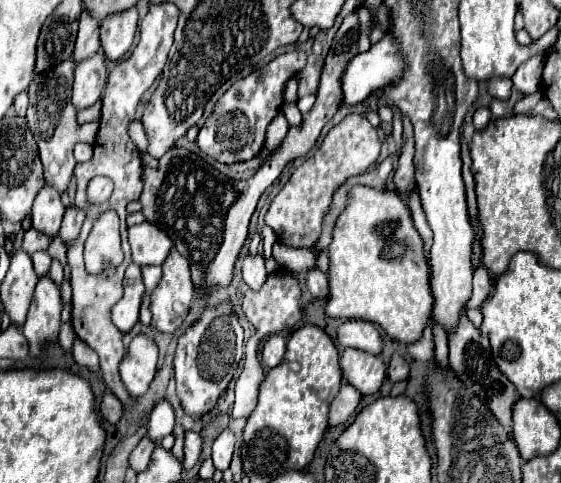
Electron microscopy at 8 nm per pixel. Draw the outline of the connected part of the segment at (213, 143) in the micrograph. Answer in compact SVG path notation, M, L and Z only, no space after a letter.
M293 50L293 52L287 52L283 56L277 56L267 66L251 72L247 78L237 80L219 98L219 102L213 108L213 114L201 126L199 136L197 136L199 148L207 156L211 156L223 164L245 162L245 160L255 158L265 142L267 126L281 110L285 82L305 68L305 58L307 56L303 50Z

